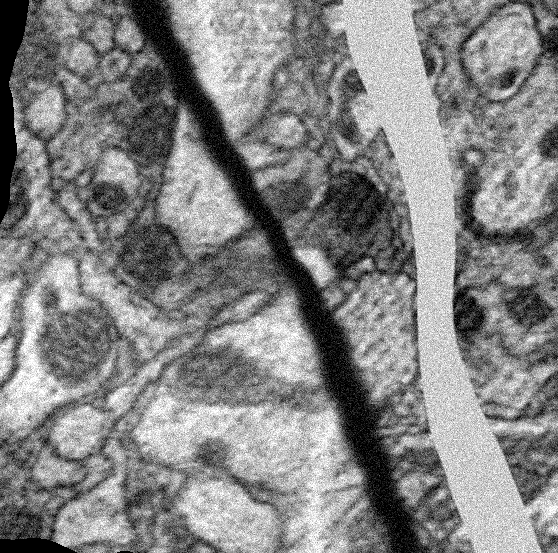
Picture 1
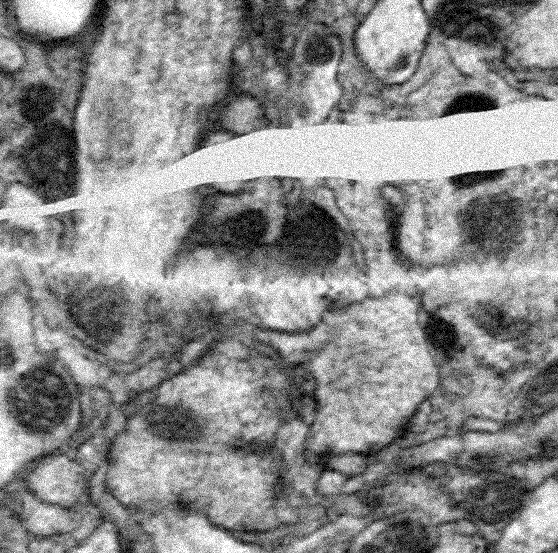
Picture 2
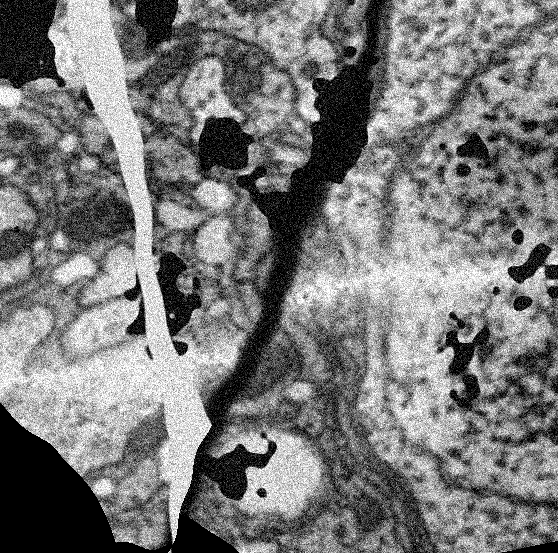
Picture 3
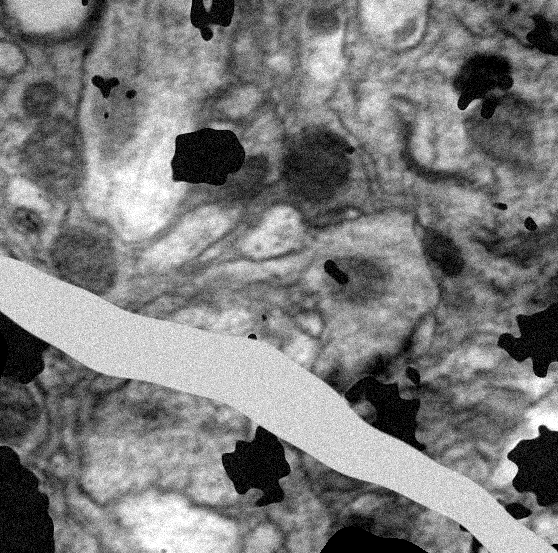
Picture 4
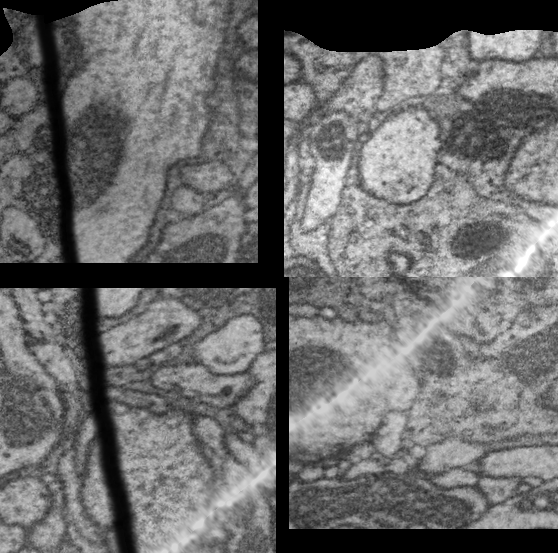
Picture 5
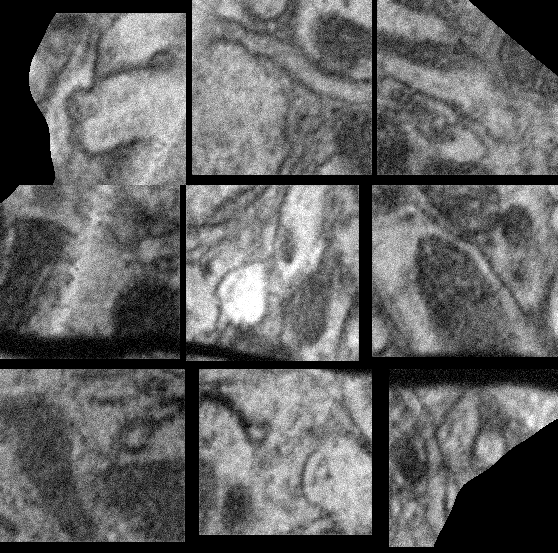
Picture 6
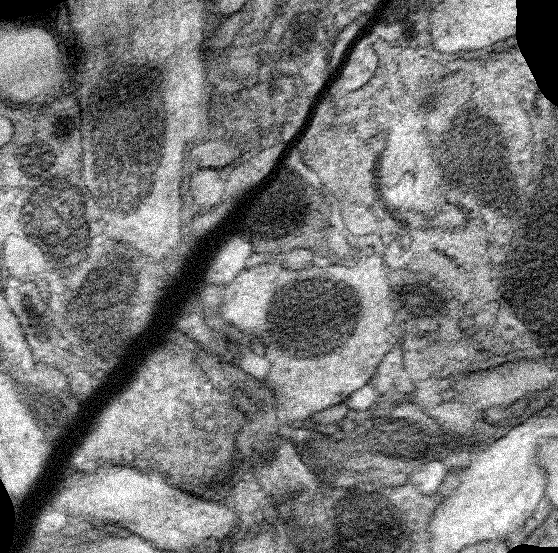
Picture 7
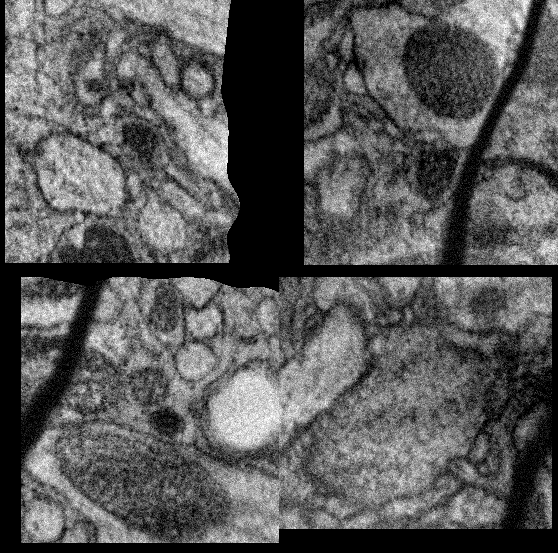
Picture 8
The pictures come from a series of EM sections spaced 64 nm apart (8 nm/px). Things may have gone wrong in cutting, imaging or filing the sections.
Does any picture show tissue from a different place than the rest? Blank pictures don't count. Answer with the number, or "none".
3

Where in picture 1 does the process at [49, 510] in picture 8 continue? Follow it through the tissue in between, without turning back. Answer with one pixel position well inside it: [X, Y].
[258, 157]

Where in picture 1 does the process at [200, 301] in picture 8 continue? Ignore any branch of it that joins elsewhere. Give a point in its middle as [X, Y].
[82, 58]

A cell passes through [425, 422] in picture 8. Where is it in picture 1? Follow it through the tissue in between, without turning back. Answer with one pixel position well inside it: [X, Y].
[255, 397]

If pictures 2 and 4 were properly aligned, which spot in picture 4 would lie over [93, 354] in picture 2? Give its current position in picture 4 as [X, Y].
[59, 362]

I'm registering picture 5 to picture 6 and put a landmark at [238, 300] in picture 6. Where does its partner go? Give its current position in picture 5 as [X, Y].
[236, 346]

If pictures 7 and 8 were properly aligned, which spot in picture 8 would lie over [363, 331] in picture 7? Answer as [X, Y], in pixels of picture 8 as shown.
[422, 109]

